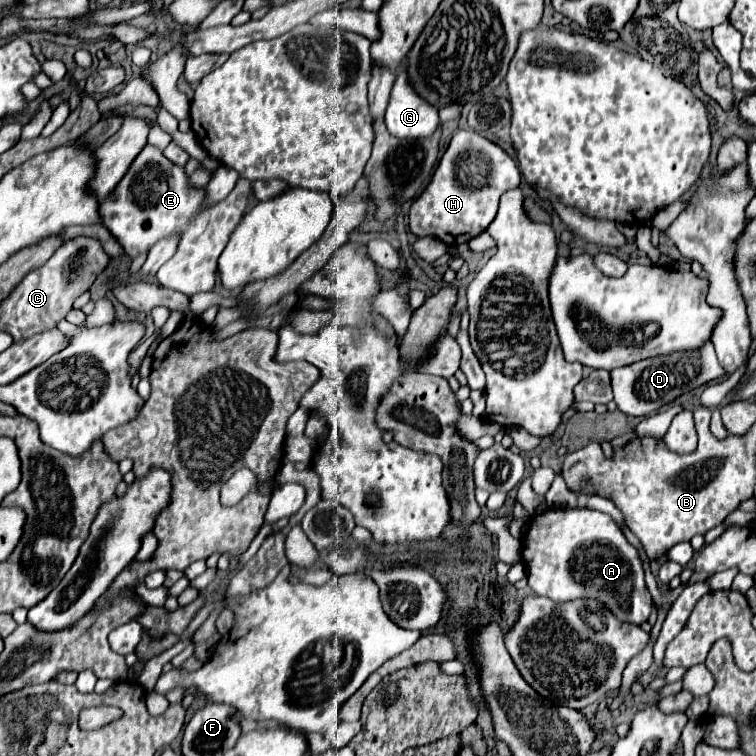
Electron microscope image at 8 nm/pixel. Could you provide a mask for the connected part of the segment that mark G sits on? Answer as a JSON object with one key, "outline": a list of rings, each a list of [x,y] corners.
{"outline":[[[403,65],[397,71],[397,81],[391,91],[391,101],[385,113],[385,125],[391,135],[399,139],[423,139],[431,137],[439,127],[437,109],[427,105],[421,97],[415,97],[407,89],[407,79],[403,77]]]}

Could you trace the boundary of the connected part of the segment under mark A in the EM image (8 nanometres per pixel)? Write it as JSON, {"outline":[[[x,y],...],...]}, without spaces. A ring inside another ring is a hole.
{"outline":[[[587,507],[545,509],[529,519],[523,535],[523,561],[535,595],[545,595],[555,603],[597,599],[619,621],[635,625],[647,621],[651,613],[653,599],[645,585],[641,557],[607,513]]]}

